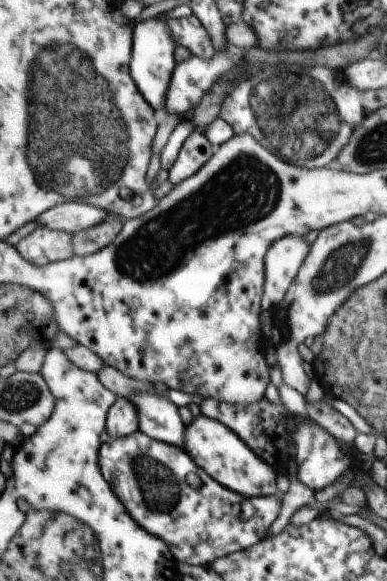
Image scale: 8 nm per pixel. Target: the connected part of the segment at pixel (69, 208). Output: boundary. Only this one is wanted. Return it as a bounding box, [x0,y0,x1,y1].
[36,201,110,235]

